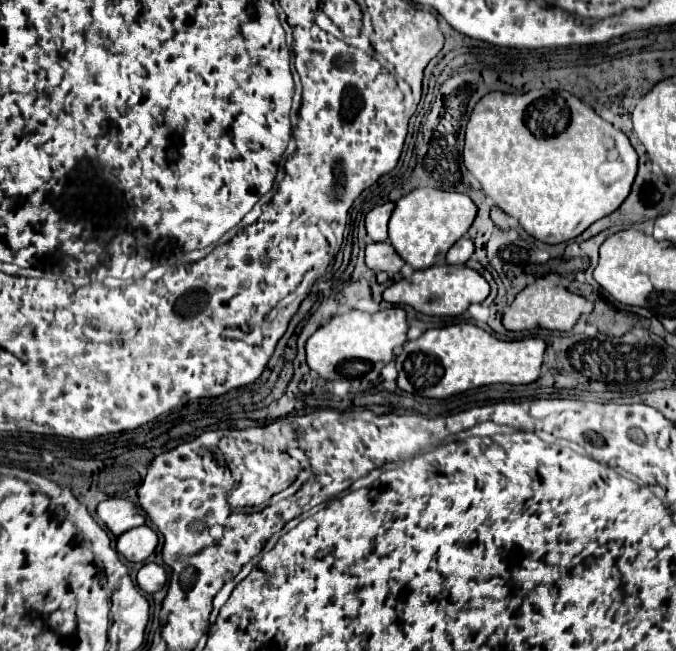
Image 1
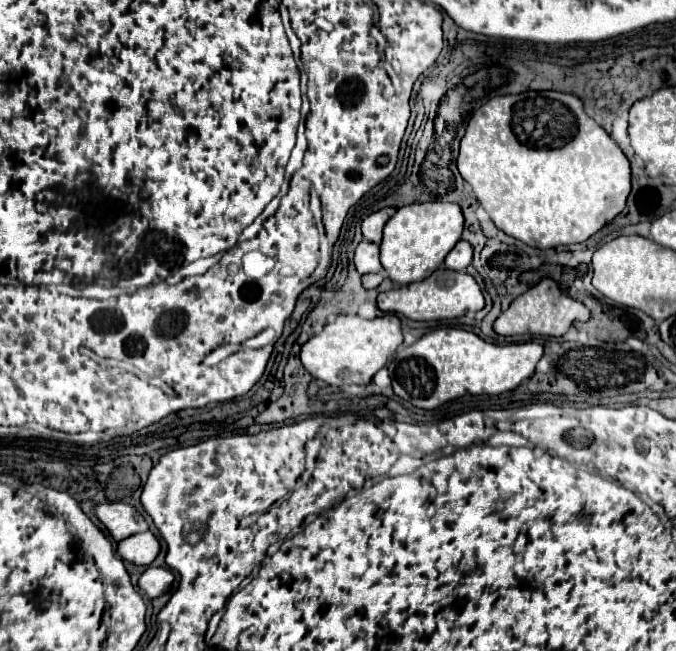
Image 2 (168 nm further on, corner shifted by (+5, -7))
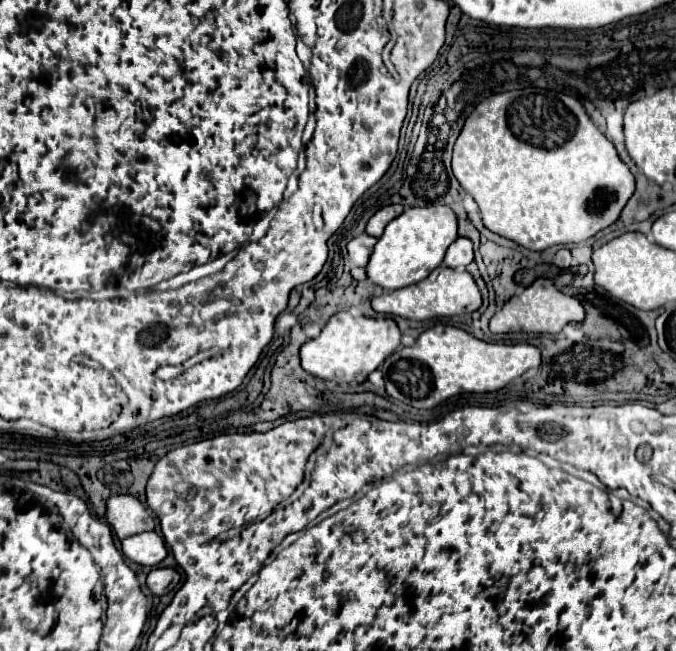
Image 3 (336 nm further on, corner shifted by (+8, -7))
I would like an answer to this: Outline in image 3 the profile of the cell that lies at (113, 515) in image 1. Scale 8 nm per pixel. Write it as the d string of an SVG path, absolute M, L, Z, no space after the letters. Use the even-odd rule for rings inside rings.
M112 495L106 501L106 521L120 541L154 529L152 511L132 495Z

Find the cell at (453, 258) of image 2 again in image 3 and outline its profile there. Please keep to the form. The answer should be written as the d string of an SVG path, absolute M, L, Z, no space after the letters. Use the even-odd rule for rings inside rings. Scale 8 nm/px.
M458 237L446 251L446 257L444 257L444 265L450 267L450 269L462 269L466 267L470 261L474 259L474 253L472 253L472 241L466 239L466 237Z

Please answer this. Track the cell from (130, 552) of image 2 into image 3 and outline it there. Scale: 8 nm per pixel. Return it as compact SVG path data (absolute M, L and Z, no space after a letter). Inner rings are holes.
M150 531L150 533L138 533L134 537L126 537L122 541L122 553L138 565L152 567L158 565L168 555L168 549L164 539L154 531Z

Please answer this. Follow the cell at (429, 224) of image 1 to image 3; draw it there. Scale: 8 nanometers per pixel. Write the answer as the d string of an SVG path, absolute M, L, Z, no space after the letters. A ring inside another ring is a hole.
M428 205L428 207L406 207L402 215L392 219L382 237L378 239L370 263L366 265L368 277L384 289L402 289L418 283L434 271L450 243L458 237L458 219L448 205Z

